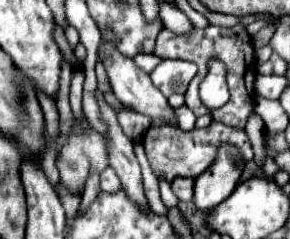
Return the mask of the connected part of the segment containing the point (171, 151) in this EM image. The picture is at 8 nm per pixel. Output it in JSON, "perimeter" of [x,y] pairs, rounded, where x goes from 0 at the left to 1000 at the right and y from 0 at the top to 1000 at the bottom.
{"perimeter":[[[731,506],[717,531],[662,540],[648,556],[628,540],[586,540],[586,531],[517,531],[490,582],[490,607],[503,623],[503,657],[517,674],[531,732],[545,749],[579,757],[579,766],[593,766],[600,741],[683,741],[697,715],[710,715],[731,690],[759,598],[814,607],[855,674],[876,657],[862,582],[841,556],[841,540],[807,540],[807,531],[766,523],[759,506]]]}

